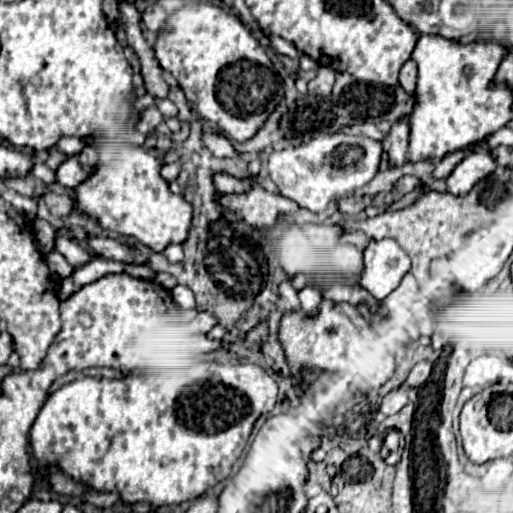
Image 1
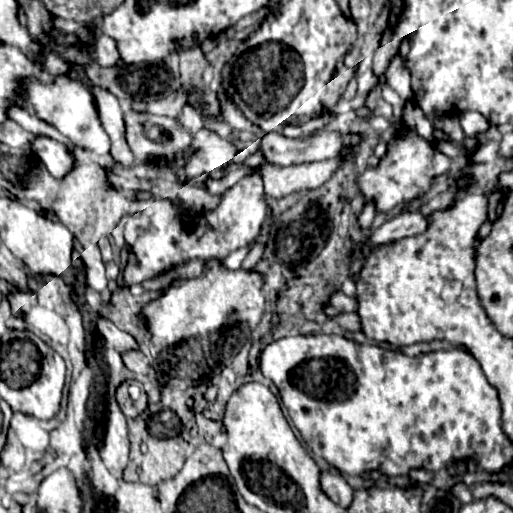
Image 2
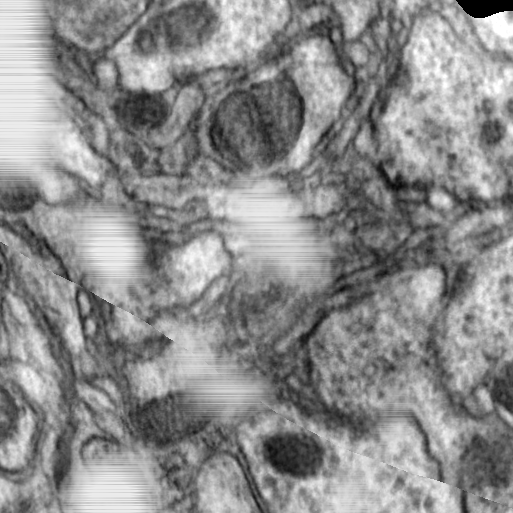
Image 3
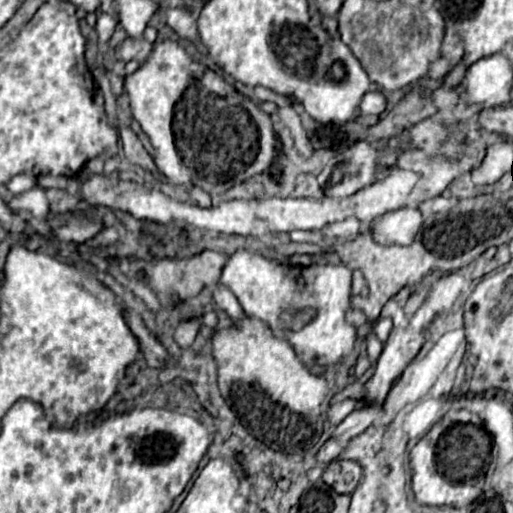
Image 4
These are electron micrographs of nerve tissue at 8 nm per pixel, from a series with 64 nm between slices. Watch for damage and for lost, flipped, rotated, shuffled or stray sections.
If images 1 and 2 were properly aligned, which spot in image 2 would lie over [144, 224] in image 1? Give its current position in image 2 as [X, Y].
[393, 196]

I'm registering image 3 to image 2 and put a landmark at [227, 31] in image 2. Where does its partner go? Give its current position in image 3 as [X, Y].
[227, 69]

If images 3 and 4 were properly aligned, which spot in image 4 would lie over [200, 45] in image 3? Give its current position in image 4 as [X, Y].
[283, 66]

